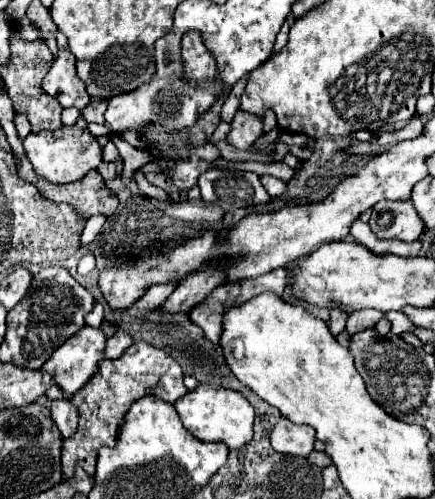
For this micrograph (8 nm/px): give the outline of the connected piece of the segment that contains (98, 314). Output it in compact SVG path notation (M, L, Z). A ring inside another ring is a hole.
M96 303L96 305L94 305L94 309L90 311L90 315L86 317L86 325L92 325L92 327L100 327L102 319L104 319L104 307L102 307L100 303Z

